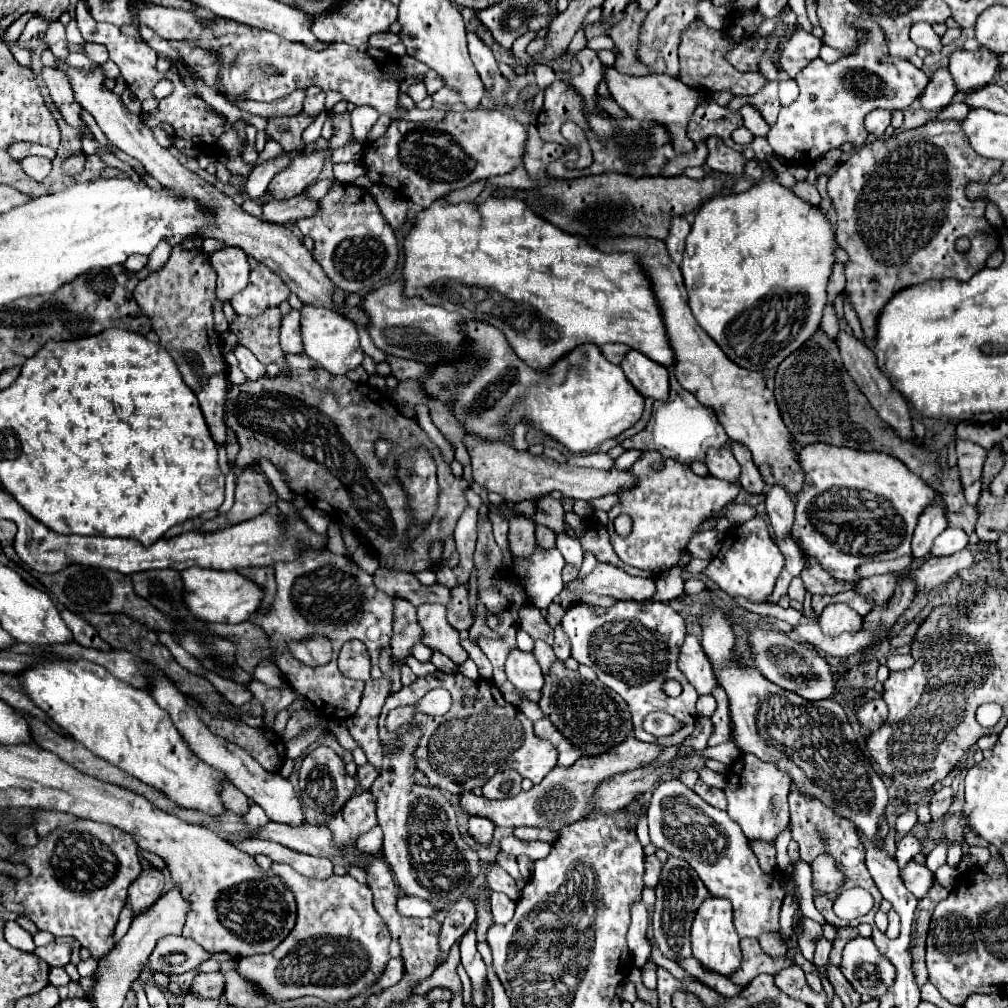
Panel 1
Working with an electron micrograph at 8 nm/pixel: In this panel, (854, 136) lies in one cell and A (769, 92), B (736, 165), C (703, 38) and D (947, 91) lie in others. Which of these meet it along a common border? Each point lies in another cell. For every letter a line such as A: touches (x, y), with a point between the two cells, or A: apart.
A: touches (777, 116)
B: apart
C: apart
D: touches (923, 90)

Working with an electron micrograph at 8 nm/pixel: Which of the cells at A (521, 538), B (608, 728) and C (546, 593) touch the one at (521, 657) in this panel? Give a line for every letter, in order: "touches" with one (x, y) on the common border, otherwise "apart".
A: apart
B: touches (543, 683)
C: apart

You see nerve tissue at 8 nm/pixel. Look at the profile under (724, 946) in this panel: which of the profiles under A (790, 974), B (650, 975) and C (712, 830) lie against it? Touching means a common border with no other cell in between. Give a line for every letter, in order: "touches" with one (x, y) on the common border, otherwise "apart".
A: apart
B: apart
C: touches (732, 913)

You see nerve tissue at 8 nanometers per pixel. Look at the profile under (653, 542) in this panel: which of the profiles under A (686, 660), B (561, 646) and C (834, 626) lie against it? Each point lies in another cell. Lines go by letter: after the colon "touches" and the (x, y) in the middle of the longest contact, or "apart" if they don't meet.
A: apart
B: apart
C: apart

